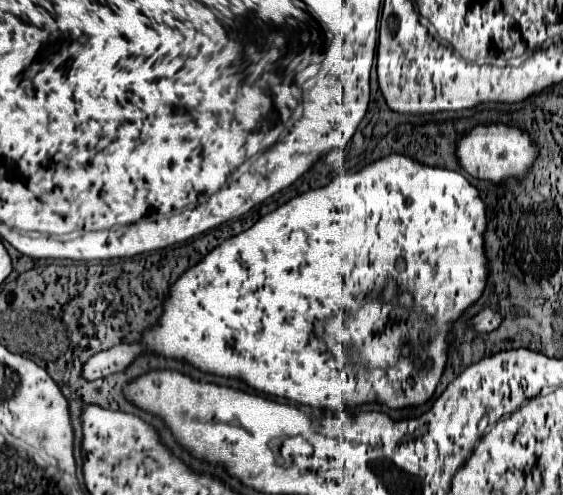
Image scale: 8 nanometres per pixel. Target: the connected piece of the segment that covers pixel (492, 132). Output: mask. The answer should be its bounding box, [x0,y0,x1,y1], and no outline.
[457,124,537,182]

